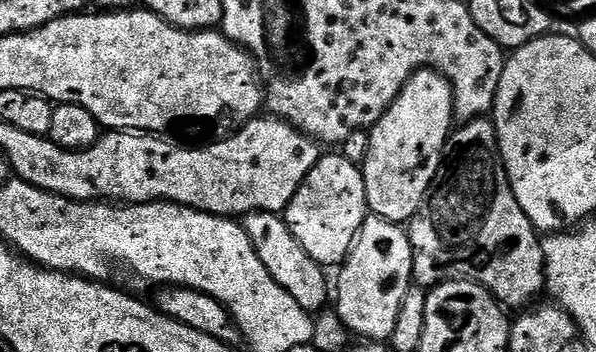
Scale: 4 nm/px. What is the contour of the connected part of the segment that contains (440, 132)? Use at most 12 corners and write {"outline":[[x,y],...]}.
{"outline":[[416,70],[368,131],[368,209],[415,217],[454,126],[453,90]]}

